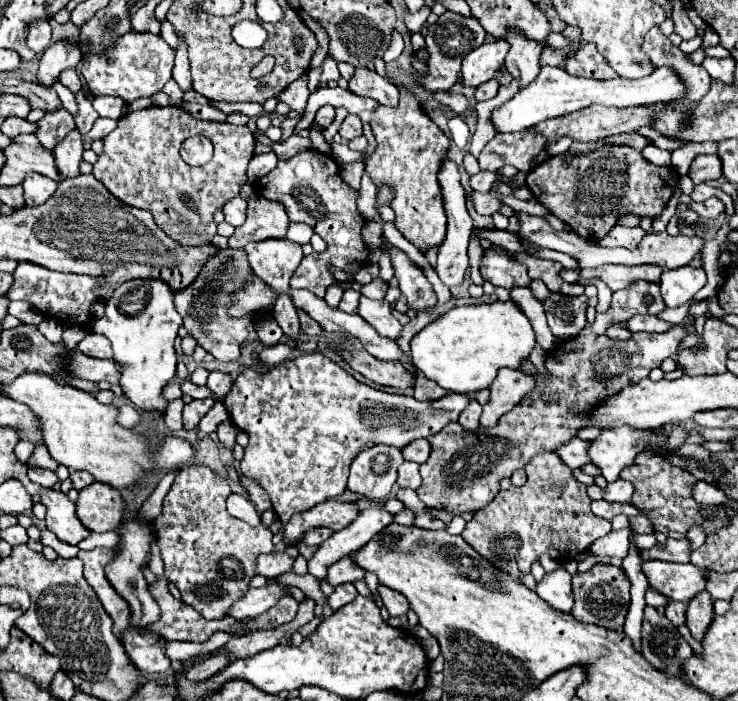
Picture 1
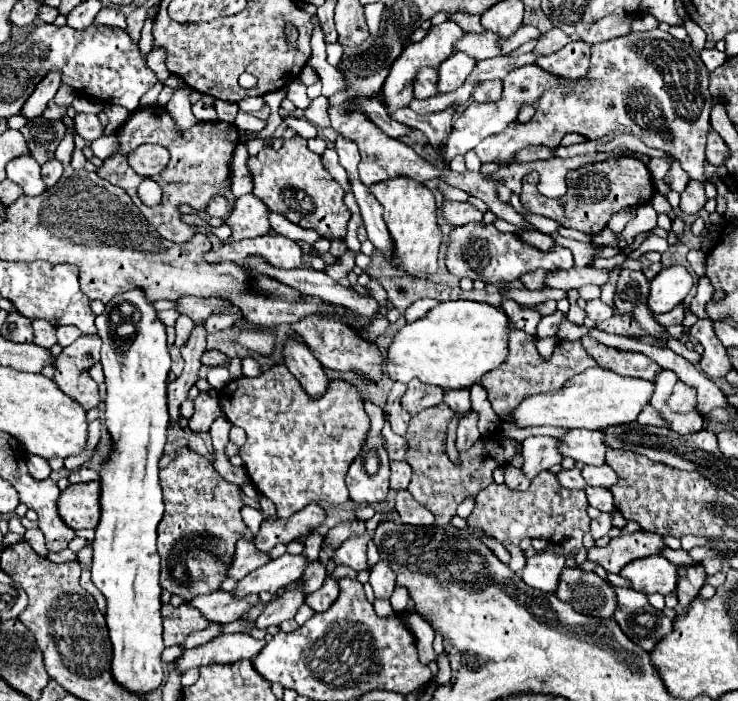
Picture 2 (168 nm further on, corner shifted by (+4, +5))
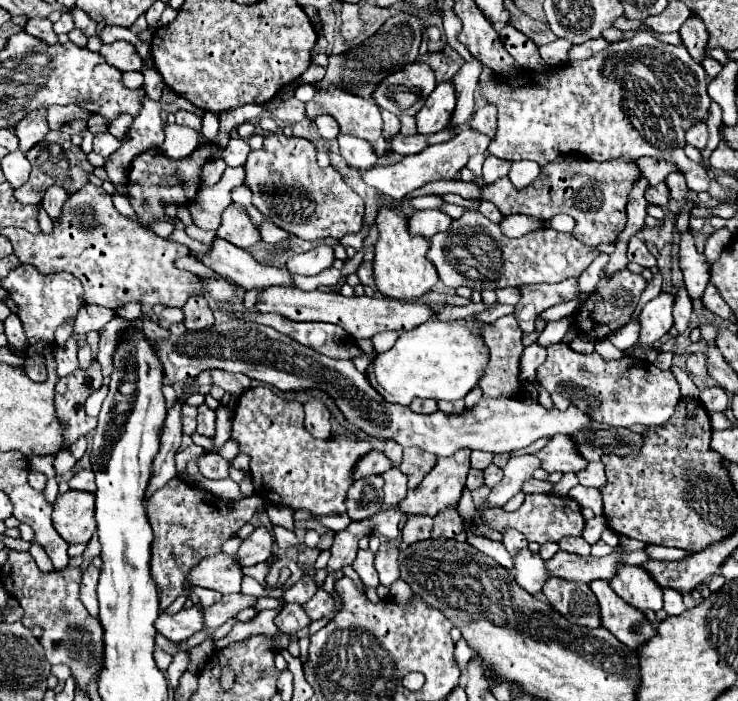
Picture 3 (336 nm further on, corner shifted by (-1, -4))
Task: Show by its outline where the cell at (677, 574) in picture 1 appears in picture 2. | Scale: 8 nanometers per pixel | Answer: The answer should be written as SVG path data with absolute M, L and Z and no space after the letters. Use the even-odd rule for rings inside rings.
M646 556L642 560L626 564L620 576L626 578L630 582L630 588L636 592L642 592L646 596L658 592L666 596L676 588L678 568L664 556Z

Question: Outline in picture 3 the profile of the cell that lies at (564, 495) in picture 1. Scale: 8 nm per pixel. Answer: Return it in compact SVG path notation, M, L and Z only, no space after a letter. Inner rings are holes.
M527 495L525 503L515 513L507 513L503 507L489 505L483 509L481 519L489 529L495 529L499 533L503 533L505 529L517 529L519 533L525 535L527 541L535 541L539 545L547 541L557 543L569 535L581 535L585 527L585 519L581 515L579 503L571 497L559 497L559 495Z

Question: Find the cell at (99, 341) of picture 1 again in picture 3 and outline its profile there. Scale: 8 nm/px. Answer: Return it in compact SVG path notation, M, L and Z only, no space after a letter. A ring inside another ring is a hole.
M91 361L87 369L77 369L75 373L61 377L55 385L55 407L63 423L67 423L67 441L63 449L75 443L81 435L89 435L97 427L97 419L85 413L87 397L101 387L101 365Z

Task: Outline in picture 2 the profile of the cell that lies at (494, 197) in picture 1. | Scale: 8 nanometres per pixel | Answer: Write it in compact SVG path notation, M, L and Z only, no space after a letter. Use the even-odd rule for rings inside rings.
M442 202L442 216L448 224L452 226L462 226L466 222L480 222L482 220L482 212L476 210L474 206L470 206L468 202Z

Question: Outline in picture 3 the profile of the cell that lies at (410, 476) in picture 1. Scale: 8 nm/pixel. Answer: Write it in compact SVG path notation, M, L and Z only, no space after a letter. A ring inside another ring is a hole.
M397 467L389 469L387 473L383 473L385 479L385 503L389 507L397 507L405 495L407 495L407 477L403 473L399 473Z

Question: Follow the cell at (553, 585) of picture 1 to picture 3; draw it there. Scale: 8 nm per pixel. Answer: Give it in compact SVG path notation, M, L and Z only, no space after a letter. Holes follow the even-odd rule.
M523 549L515 557L515 569L513 569L515 581L521 589L525 589L531 595L539 595L547 579L551 577L547 569L547 561L539 555L533 555L531 549Z

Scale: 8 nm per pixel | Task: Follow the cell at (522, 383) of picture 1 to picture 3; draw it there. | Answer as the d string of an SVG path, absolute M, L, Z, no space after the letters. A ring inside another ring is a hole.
M459 449L451 457L439 459L431 475L423 481L421 489L407 493L407 499L401 501L399 511L423 513L433 517L435 513L439 513L439 509L447 505L457 505L461 489L465 487L467 473L471 469L469 455L471 449Z

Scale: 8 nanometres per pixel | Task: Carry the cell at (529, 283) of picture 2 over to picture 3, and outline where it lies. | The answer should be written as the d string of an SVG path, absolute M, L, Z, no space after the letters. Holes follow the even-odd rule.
M505 287L505 289L497 291L497 303L509 303L509 305L515 305L515 301L521 299L519 293L521 293L521 291L515 289L515 287Z

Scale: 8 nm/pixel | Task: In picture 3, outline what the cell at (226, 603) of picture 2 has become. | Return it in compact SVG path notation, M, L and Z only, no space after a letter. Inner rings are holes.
M193 605L191 609L181 609L173 617L167 613L161 613L157 621L159 633L171 641L189 639L193 633L201 631L203 627L205 627L205 619L203 619L203 609L199 605Z

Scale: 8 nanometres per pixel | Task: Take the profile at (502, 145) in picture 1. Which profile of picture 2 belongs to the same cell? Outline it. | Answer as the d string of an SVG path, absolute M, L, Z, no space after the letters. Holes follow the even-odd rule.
M660 28L630 32L616 40L592 44L590 72L576 82L574 92L550 88L534 104L536 114L528 122L514 120L510 128L488 136L474 150L482 162L508 162L510 154L526 146L556 148L564 134L576 132L588 140L598 140L614 132L626 132L638 136L650 148L664 150L682 164L690 178L705 184L706 132L710 130L712 104L708 70L690 40L676 40Z

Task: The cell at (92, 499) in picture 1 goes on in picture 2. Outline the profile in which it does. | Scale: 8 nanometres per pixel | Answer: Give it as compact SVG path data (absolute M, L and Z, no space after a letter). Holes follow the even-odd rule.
M72 484L58 498L58 514L72 530L96 528L100 520L100 484Z

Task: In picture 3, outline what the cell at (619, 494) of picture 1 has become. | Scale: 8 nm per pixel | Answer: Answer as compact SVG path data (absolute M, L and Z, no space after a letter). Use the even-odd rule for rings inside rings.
M595 461L595 463L589 463L587 469L579 471L579 483L585 485L585 487L595 487L595 489L601 489L607 485L607 477L605 477L605 471L603 471L603 463L601 461Z

